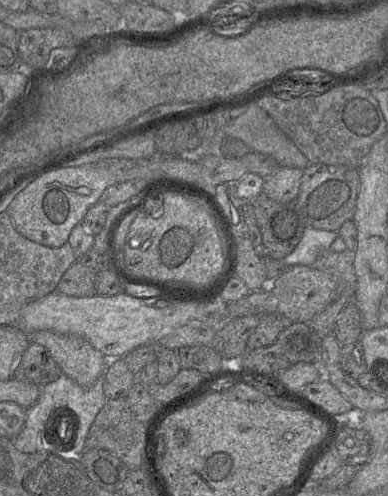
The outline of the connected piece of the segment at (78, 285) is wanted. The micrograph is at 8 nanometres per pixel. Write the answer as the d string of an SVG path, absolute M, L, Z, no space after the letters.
M76 261L62 276L56 291L74 297L92 296L96 294L96 275L90 268Z

